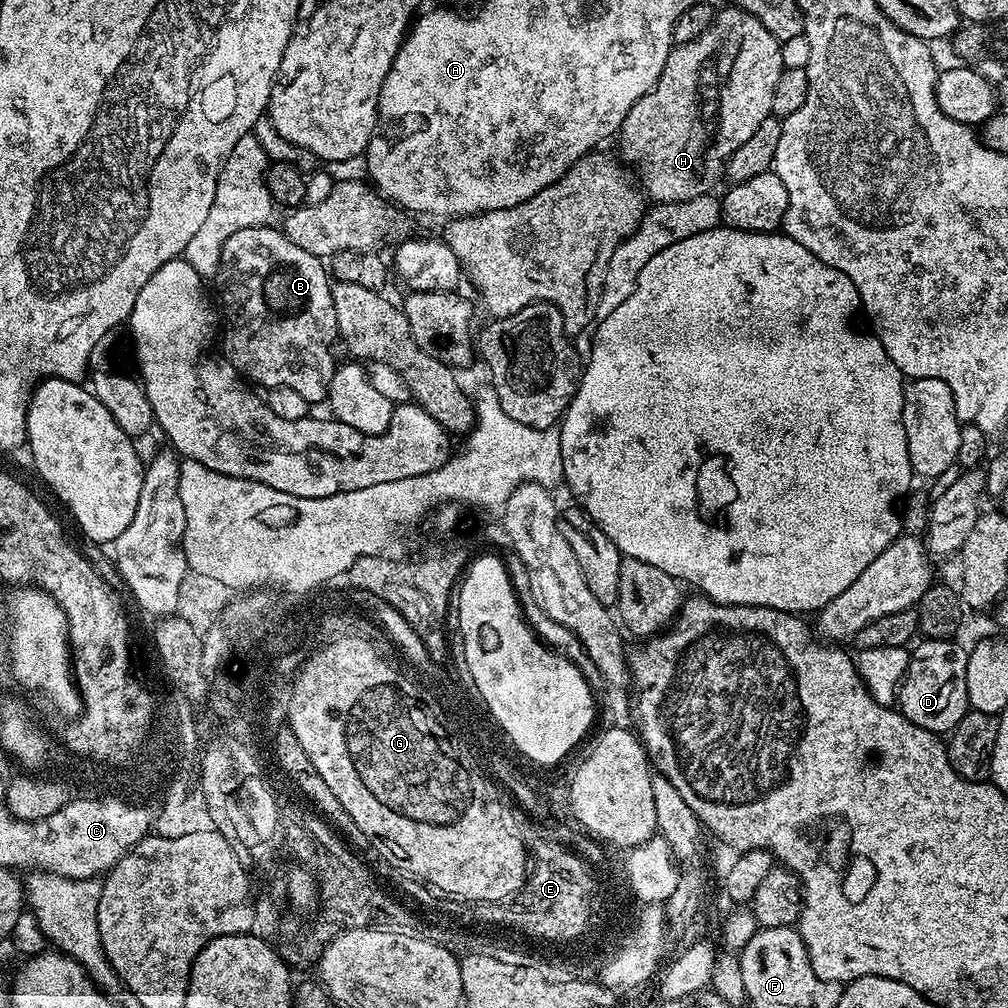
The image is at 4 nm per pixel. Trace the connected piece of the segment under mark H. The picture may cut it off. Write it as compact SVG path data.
M725 6L724 9L721 7L717 11L714 22L705 32L698 34L698 38L673 47L672 53L666 58L666 66L662 66L662 74L658 78L658 82L654 82L654 86L646 94L642 94L642 98L638 98L638 102L634 102L634 106L630 106L630 114L626 114L618 133L621 152L619 155L622 157L623 163L634 173L639 187L649 201L656 204L686 202L690 198L707 196L715 189L712 187L719 182L720 176L722 180L725 175L726 162L732 157L734 150L738 150L738 146L742 146L746 142L750 142L754 130L758 130L758 126L762 126L762 122L766 122L766 118L772 115L771 102L774 90L777 89L778 78L785 69L782 62L781 43L781 40L774 38L774 34L770 34L770 30L766 30L766 26L762 26L762 22L758 22L758 18L754 14L746 14L746 10L741 8Z

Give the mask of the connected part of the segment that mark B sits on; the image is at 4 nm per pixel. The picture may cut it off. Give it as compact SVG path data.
M272 227L238 230L222 246L221 262L214 277L216 288L220 291L218 304L223 319L224 316L228 319L228 329L222 332L222 356L236 367L245 381L253 385L261 384L264 390L290 387L302 394L311 406L323 405L338 367L332 347L338 344L340 334L338 318L334 318L330 272L321 257L302 250L302 246L290 242L283 230Z

